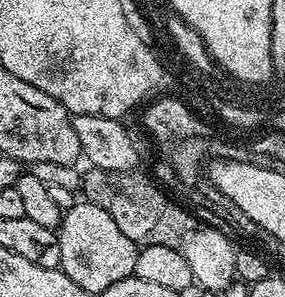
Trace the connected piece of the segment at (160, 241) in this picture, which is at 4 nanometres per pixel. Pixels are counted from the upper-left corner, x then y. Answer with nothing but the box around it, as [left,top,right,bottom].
[81,167,197,248]

